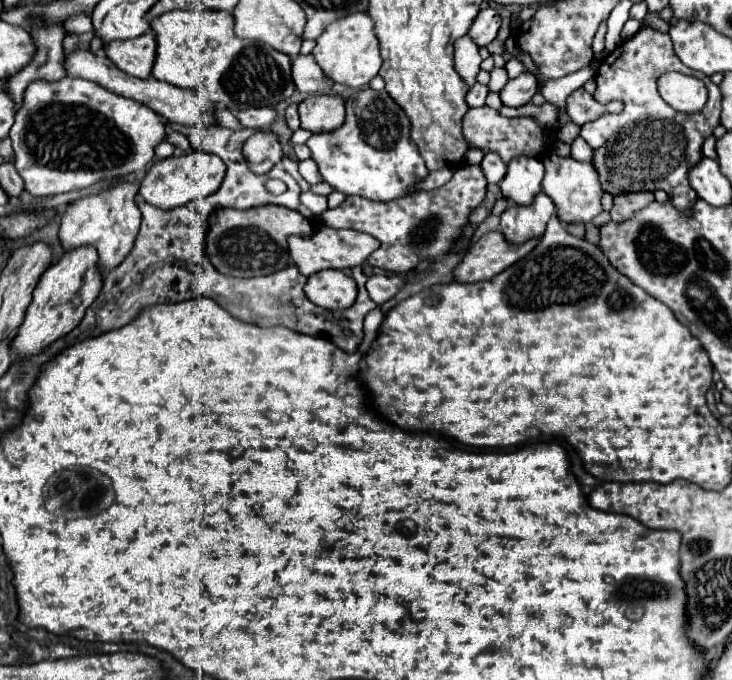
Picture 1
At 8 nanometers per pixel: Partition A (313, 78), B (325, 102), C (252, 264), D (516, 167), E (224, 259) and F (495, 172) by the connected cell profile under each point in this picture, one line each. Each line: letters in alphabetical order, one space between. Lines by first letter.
A
B
C E
D
F

